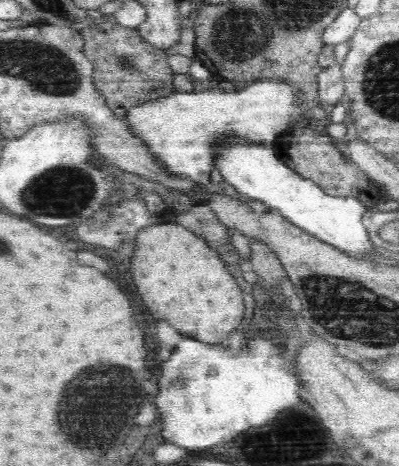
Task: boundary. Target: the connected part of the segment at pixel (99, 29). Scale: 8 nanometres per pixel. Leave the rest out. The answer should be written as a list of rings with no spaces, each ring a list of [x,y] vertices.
[[[97,20],[93,28],[80,30],[84,38],[84,54],[94,66],[93,81],[96,89],[107,100],[107,106],[117,117],[125,118],[127,110],[144,102],[154,101],[174,93],[174,71],[169,66],[165,50],[143,40],[137,27],[123,29],[119,23],[109,25]]]

